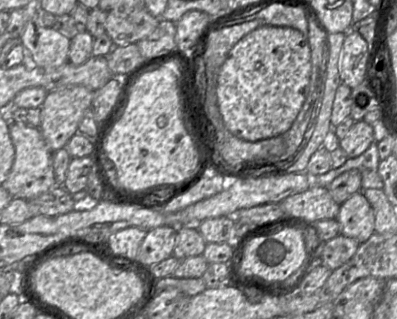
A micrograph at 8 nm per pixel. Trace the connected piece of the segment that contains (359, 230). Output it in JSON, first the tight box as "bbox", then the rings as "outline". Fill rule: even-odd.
{"bbox":[336,192,375,244],"outline":[[[361,192],[355,193],[340,205],[336,221],[340,234],[359,244],[366,242],[375,233],[374,211]]]}

